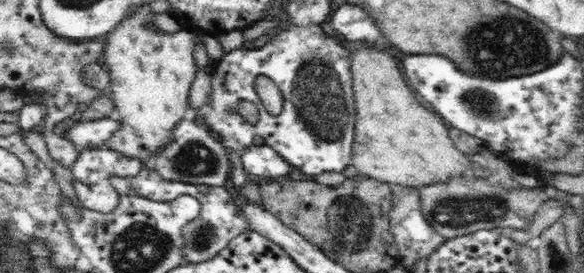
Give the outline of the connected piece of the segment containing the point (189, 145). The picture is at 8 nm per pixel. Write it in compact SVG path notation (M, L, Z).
M193 116L183 119L171 134L172 141L145 163L147 168L156 170L164 181L181 182L213 187L229 187L232 178L232 162L227 149L220 144L219 138L203 122L197 122Z

